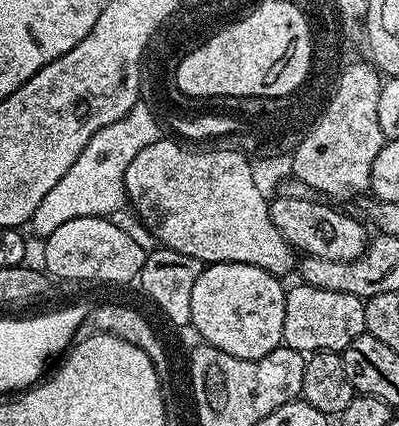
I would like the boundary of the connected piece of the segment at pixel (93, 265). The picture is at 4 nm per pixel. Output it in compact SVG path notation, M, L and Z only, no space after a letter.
M82 217L69 219L69 223L61 223L53 235L49 235L42 242L43 262L42 268L52 278L60 277L63 281L104 281L107 285L123 285L127 277L123 274L123 240L127 233L119 225L114 225L114 220L106 217Z

